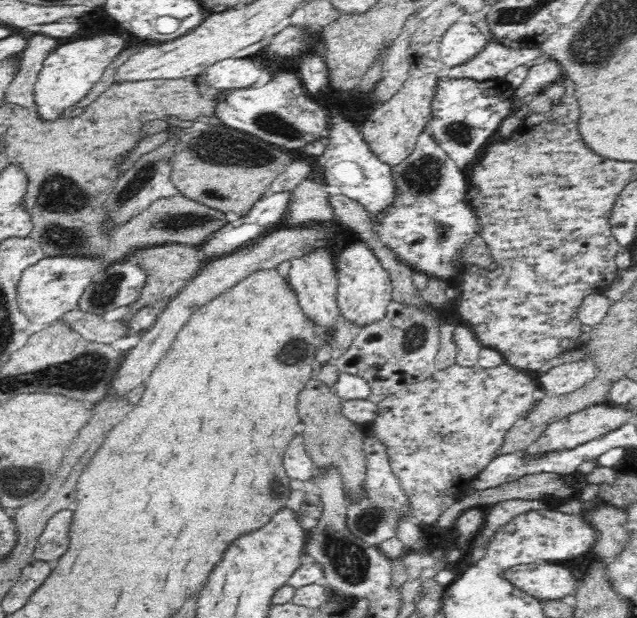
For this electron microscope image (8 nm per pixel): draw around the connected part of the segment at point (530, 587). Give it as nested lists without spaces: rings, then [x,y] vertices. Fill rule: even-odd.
[[[524,563],[502,574],[517,589],[539,600],[556,601],[574,595],[578,587],[572,572],[562,564]]]

